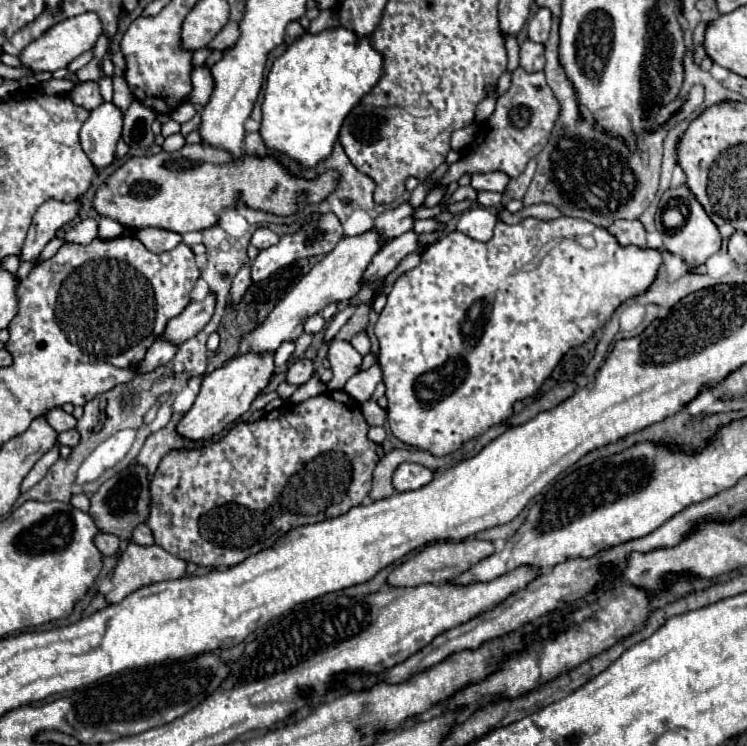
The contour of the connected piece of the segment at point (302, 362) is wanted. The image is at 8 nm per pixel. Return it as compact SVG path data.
M298 359L290 369L286 381L292 385L302 385L314 375L314 363L312 359Z

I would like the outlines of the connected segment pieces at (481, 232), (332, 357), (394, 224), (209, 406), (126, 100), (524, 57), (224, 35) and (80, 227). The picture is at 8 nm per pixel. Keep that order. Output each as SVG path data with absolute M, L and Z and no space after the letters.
M472 207L472 209L468 209L460 215L460 221L458 221L456 229L460 233L468 235L470 239L488 241L492 237L492 229L494 229L496 221L498 221L498 217L490 209Z
M332 339L328 343L328 361L330 361L330 369L334 373L332 381L328 383L330 391L342 389L344 383L358 373L360 363L362 363L362 355L348 343L348 341L340 341L340 339Z
M402 203L396 209L388 209L382 215L378 215L374 219L372 229L376 229L376 233L380 235L380 243L392 241L392 239L400 237L402 233L410 231L414 225L412 213L414 213L414 209L410 209L408 203Z
M254 353L232 357L224 367L204 377L200 393L192 409L184 413L184 417L176 425L176 433L190 441L208 441L214 435L222 433L232 421L236 421L240 415L244 415L250 409L250 403L256 399L256 395L266 389L272 373L274 373L272 353L266 353L266 357L254 357Z
M112 77L112 81L114 81L114 99L112 99L112 103L120 111L126 111L130 107L130 103L134 101L134 95L130 93L130 87L124 81L124 77Z
M526 39L520 45L520 67L526 73L536 73L544 69L544 45L538 45L530 39Z
M228 23L228 25L208 43L208 49L210 49L210 51L222 51L222 49L230 47L236 39L238 39L238 23Z
M84 219L76 223L72 229L66 231L64 241L66 243L78 243L78 245L88 245L92 239L98 237L98 221L96 219Z

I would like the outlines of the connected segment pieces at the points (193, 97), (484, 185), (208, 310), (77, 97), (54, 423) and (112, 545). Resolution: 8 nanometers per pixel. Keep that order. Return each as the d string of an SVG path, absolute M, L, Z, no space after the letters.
M196 67L192 71L192 93L188 95L188 103L192 105L206 105L210 99L210 89L214 87L214 81L210 81L210 69L208 67Z
M476 173L472 175L472 187L476 191L498 191L502 193L504 187L508 185L510 177L506 177L506 173Z
M210 295L204 301L190 303L178 317L168 321L162 339L174 345L182 345L186 339L194 337L194 333L198 333L210 321L212 313L214 313L214 297Z
M80 81L76 83L70 91L68 91L68 97L72 99L72 103L84 107L84 109L94 109L94 105L100 105L104 103L102 101L102 95L100 95L100 87L96 81Z
M54 407L50 409L46 415L46 421L50 427L54 427L56 431L68 431L68 429L74 429L76 427L76 419L70 415L70 413L64 413L60 407Z
M102 531L96 533L94 543L96 543L96 547L100 549L102 555L114 555L114 553L118 551L118 545L120 545L120 541L118 541L116 535L112 535L112 533L102 533Z

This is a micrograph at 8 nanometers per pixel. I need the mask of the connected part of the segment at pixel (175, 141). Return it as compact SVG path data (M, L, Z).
M174 133L174 135L166 137L166 141L162 145L162 151L168 151L170 153L170 151L178 151L182 147L184 147L184 137L180 133Z

